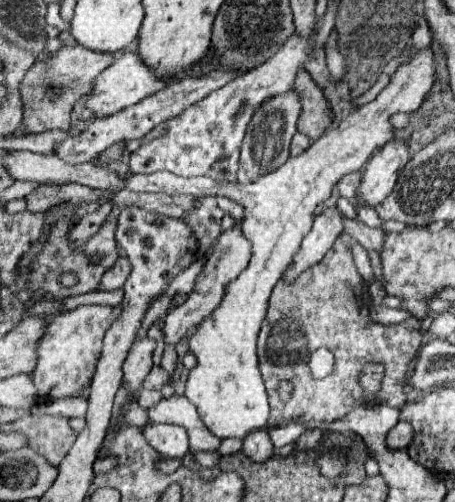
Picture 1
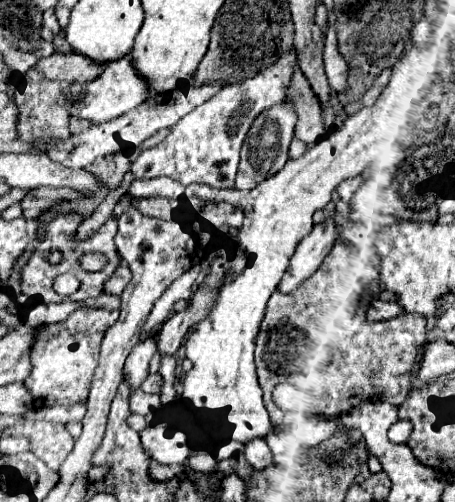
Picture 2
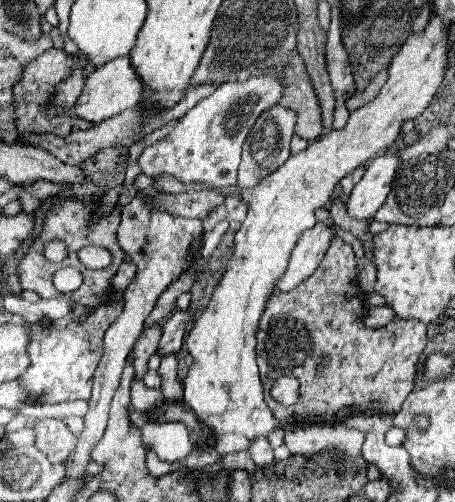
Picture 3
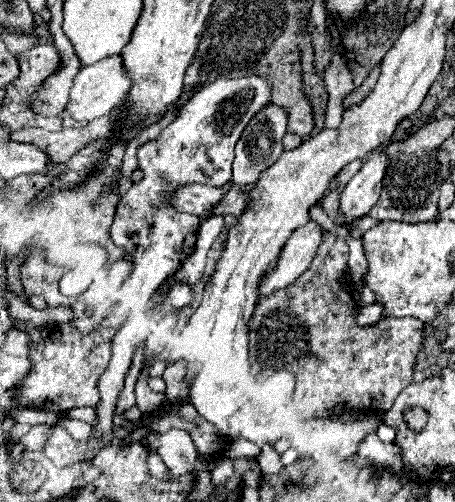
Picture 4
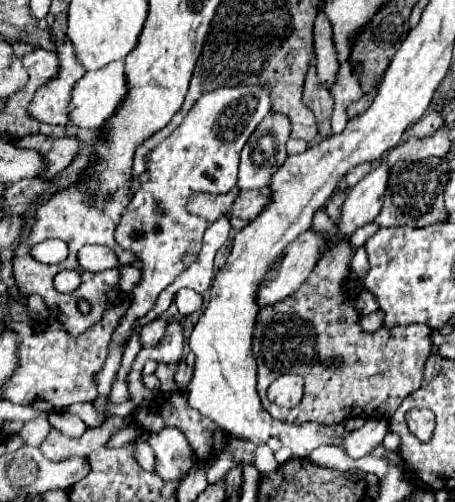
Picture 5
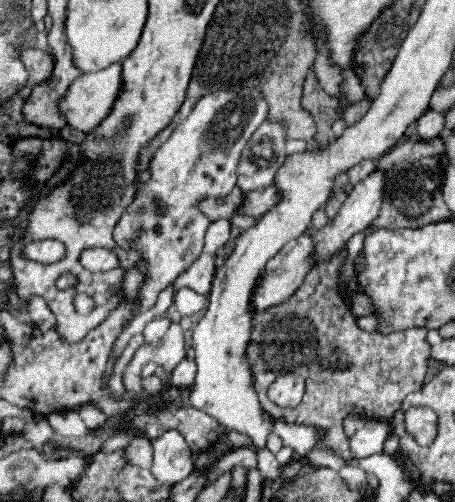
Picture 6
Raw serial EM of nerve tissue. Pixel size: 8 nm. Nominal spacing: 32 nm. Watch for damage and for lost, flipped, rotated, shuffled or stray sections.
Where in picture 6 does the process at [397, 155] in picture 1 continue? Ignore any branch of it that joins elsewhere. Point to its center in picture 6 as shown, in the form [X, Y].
[363, 204]

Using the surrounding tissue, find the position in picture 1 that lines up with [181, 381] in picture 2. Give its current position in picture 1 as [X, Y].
[183, 376]

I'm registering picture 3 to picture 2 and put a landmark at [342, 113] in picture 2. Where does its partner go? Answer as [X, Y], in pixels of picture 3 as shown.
[344, 108]

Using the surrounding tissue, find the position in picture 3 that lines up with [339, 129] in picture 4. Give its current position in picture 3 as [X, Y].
[345, 134]

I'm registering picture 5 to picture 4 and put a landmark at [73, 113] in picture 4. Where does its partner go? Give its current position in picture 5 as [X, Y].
[79, 118]

